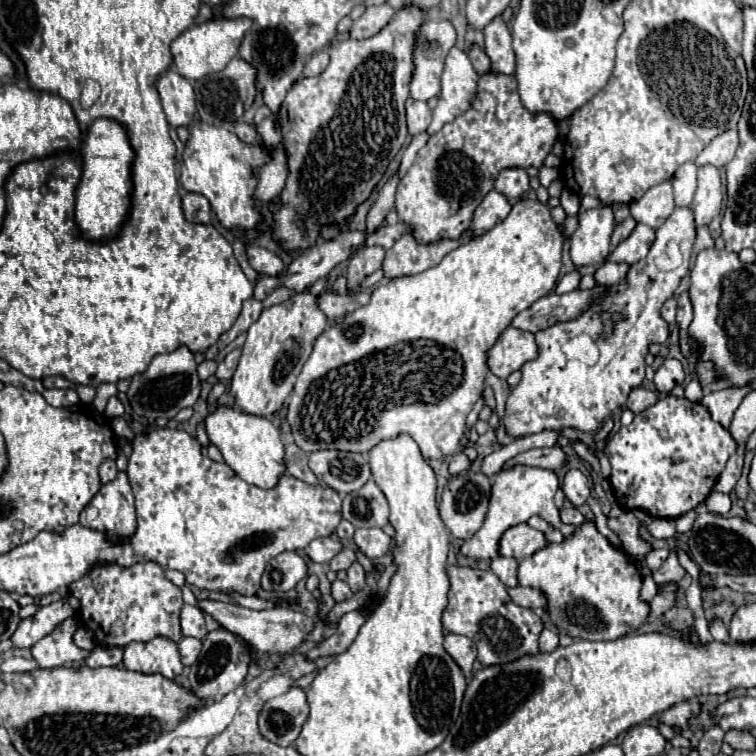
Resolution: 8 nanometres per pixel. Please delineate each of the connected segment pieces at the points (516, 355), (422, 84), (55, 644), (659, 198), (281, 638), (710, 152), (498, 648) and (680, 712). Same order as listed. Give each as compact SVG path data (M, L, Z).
M507 327L503 335L491 345L487 351L487 367L501 379L507 379L511 371L521 369L523 363L537 357L537 345L533 333L519 331L515 327Z
M427 19L415 43L415 71L411 79L411 97L427 101L441 91L441 73L449 49L455 45L455 29L449 21Z
M69 617L59 623L51 635L45 635L39 643L33 645L31 653L41 669L61 667L63 663L81 661L89 655L89 651L83 651L73 643L73 633L77 631L77 627L77 619Z
M663 181L657 187L651 187L641 199L631 203L629 209L637 223L659 229L675 209L671 181Z
M211 599L197 601L197 605L199 605L199 609L207 611L219 625L223 625L227 631L239 635L259 653L291 653L295 647L299 647L303 643L305 635L313 629L313 619L299 611L293 611L293 609L275 607L275 609L255 611L255 609L245 609L237 603L223 603L223 601L211 601Z
M725 131L721 135L717 135L695 159L695 165L713 165L717 169L725 167L733 155L735 155L735 149L739 145L739 139L737 139L737 131Z
M447 567L447 575L451 581L449 587L449 603L443 611L443 629L465 635L475 641L479 651L481 665L497 665L519 659L527 653L537 653L539 633L543 629L541 619L525 607L517 607L509 595L507 587L499 581L491 571L481 571L473 567Z
M685 701L679 705L673 705L671 709L663 711L659 715L661 723L671 725L671 727L679 727L679 729L687 729L687 721L691 715L699 713L699 703L697 701Z

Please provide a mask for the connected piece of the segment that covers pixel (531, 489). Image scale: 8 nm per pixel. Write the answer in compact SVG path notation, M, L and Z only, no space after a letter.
M515 465L509 469L501 469L495 477L493 477L493 491L491 491L491 501L489 501L489 511L487 511L487 519L483 523L483 527L463 543L463 555L473 557L473 559L493 559L497 557L497 547L499 547L499 539L501 535L517 525L517 523L525 523L529 517L539 515L541 519L545 519L551 527L561 529L563 535L571 535L575 531L575 527L565 525L559 517L559 509L553 503L555 491L559 487L559 479L555 475L555 471L549 469L539 469L539 467L527 467L527 465Z

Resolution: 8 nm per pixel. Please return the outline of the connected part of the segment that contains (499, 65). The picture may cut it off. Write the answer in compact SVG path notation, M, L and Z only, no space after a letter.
M497 15L485 29L485 51L493 63L491 71L515 73L515 53L511 49L511 33L501 15Z

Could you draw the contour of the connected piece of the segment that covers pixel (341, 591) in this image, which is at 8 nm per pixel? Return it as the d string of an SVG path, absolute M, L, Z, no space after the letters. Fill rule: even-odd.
M335 579L331 583L331 595L335 601L345 601L345 599L351 599L353 597L353 591L349 589L349 585L341 579Z

